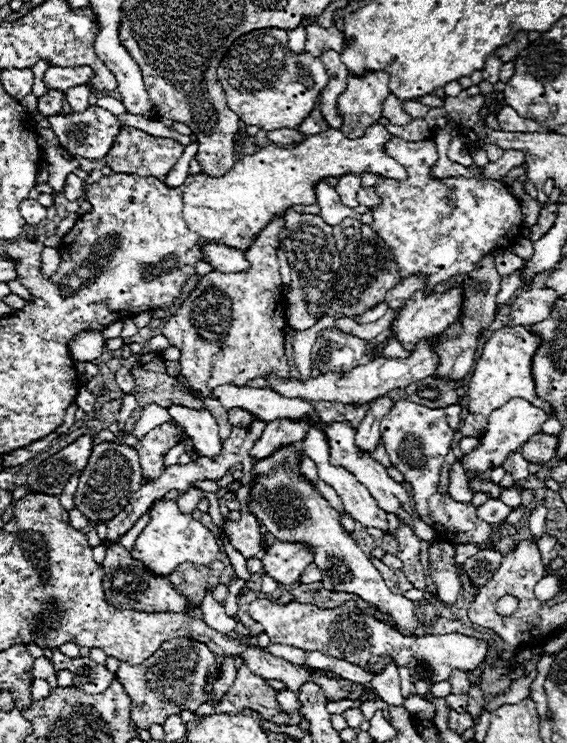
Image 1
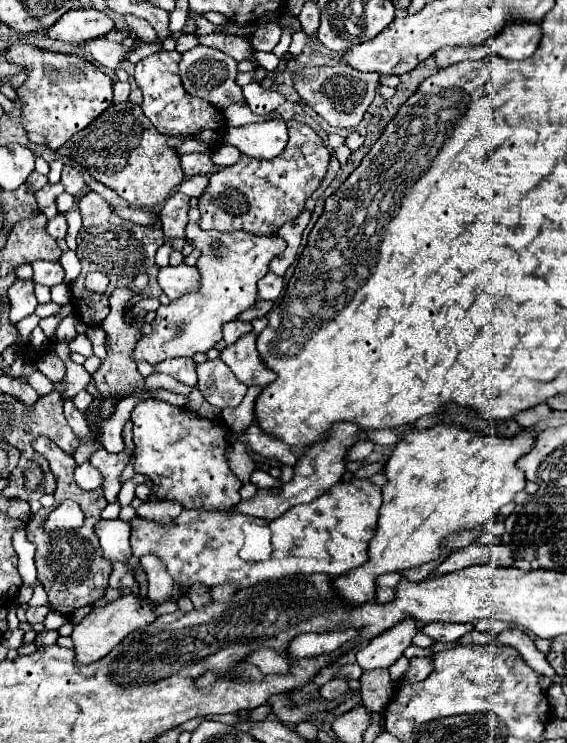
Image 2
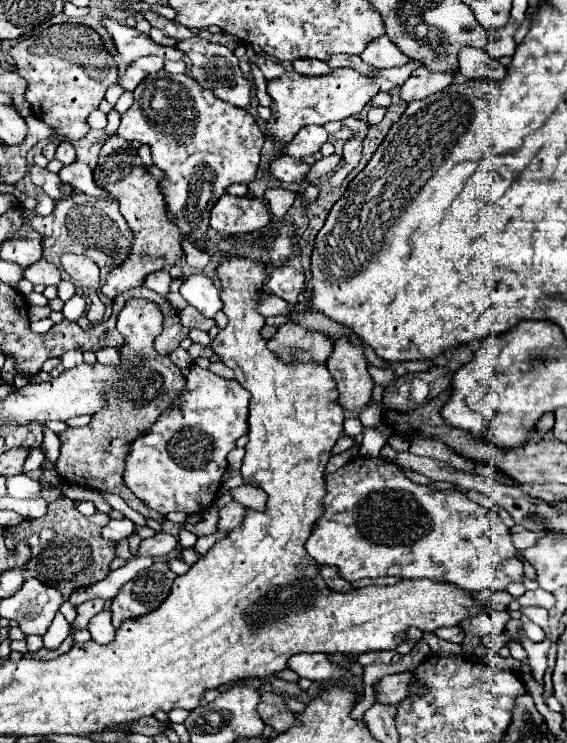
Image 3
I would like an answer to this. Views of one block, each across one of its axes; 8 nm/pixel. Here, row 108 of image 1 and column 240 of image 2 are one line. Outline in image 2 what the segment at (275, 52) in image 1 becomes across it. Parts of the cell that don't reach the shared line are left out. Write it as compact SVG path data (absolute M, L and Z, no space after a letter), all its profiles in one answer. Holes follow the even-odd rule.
M188 222L186 240L202 252L196 264L198 272L202 274L202 288L196 294L182 296L156 310L152 332L142 336L134 348L134 362L144 360L156 366L168 358L194 356L198 352L210 350L222 340L222 326L256 302L258 280L266 276L270 260L284 250L284 240L278 236L252 236L248 232L224 234L214 230L206 232L200 230L198 222Z

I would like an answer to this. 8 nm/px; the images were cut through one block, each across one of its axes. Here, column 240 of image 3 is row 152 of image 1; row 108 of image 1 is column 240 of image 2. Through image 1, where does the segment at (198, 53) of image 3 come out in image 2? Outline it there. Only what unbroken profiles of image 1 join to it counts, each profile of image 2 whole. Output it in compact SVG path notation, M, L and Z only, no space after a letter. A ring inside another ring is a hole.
M194 46L192 50L182 54L182 60L178 64L180 68L180 76L182 76L182 84L184 90L196 98L208 100L210 104L218 106L220 110L228 108L230 104L244 104L246 98L242 94L242 88L236 84L236 76L238 76L238 62L216 50L216 48L206 48L206 46Z

